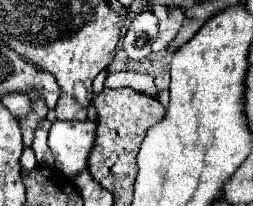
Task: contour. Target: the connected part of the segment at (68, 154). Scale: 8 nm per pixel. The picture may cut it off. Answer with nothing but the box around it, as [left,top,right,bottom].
[48,122,96,178]

